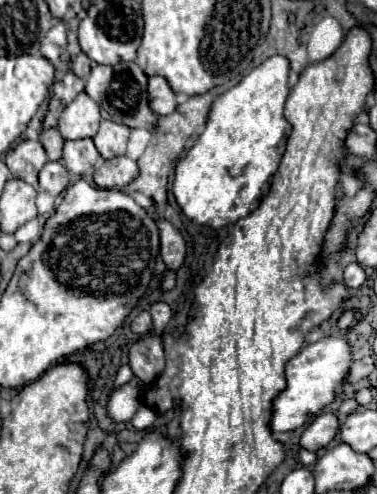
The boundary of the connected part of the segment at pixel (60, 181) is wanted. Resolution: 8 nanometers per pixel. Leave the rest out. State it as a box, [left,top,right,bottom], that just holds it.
[40,162,70,196]

